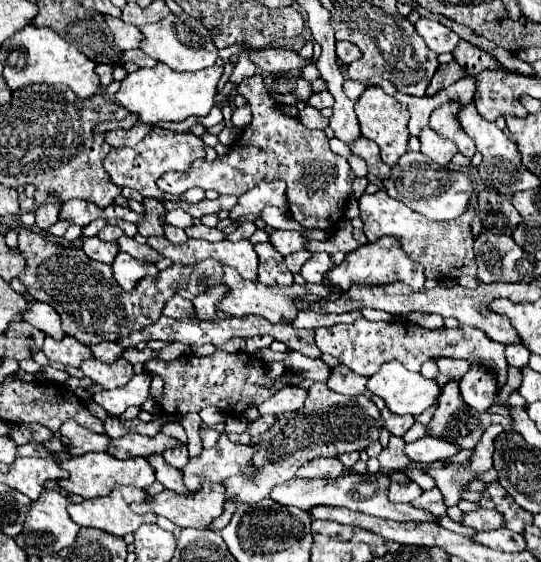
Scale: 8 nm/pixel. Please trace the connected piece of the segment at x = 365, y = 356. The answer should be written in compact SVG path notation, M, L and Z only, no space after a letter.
M360 318L352 324L334 324L330 328L318 328L316 330L316 344L322 352L336 356L342 364L346 364L350 370L362 376L372 376L378 372L378 368L384 362L398 360L408 370L420 372L420 366L430 358L464 358L472 364L482 362L488 368L492 368L498 376L498 386L506 382L506 358L504 358L504 346L500 342L494 342L486 332L472 328L472 326L458 326L458 328L438 328L438 330L426 330L418 324L406 324L406 322L370 322L366 318Z

